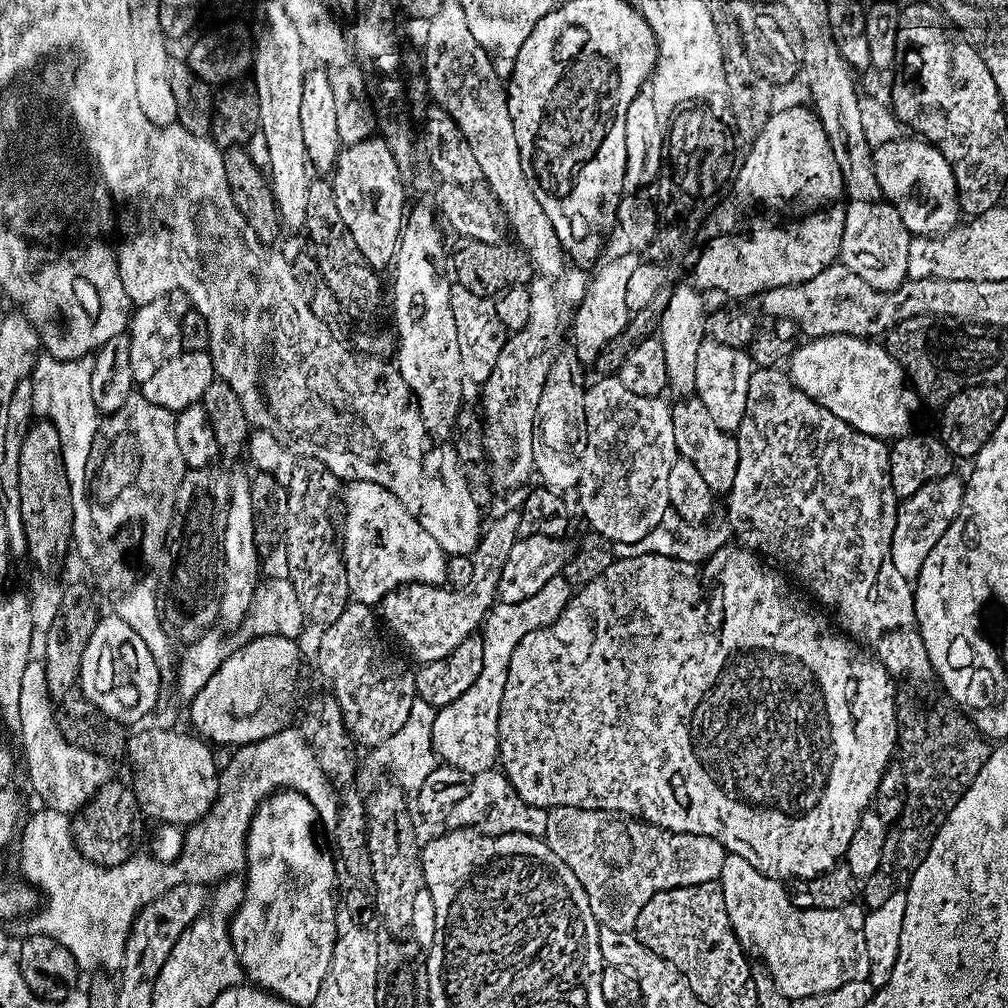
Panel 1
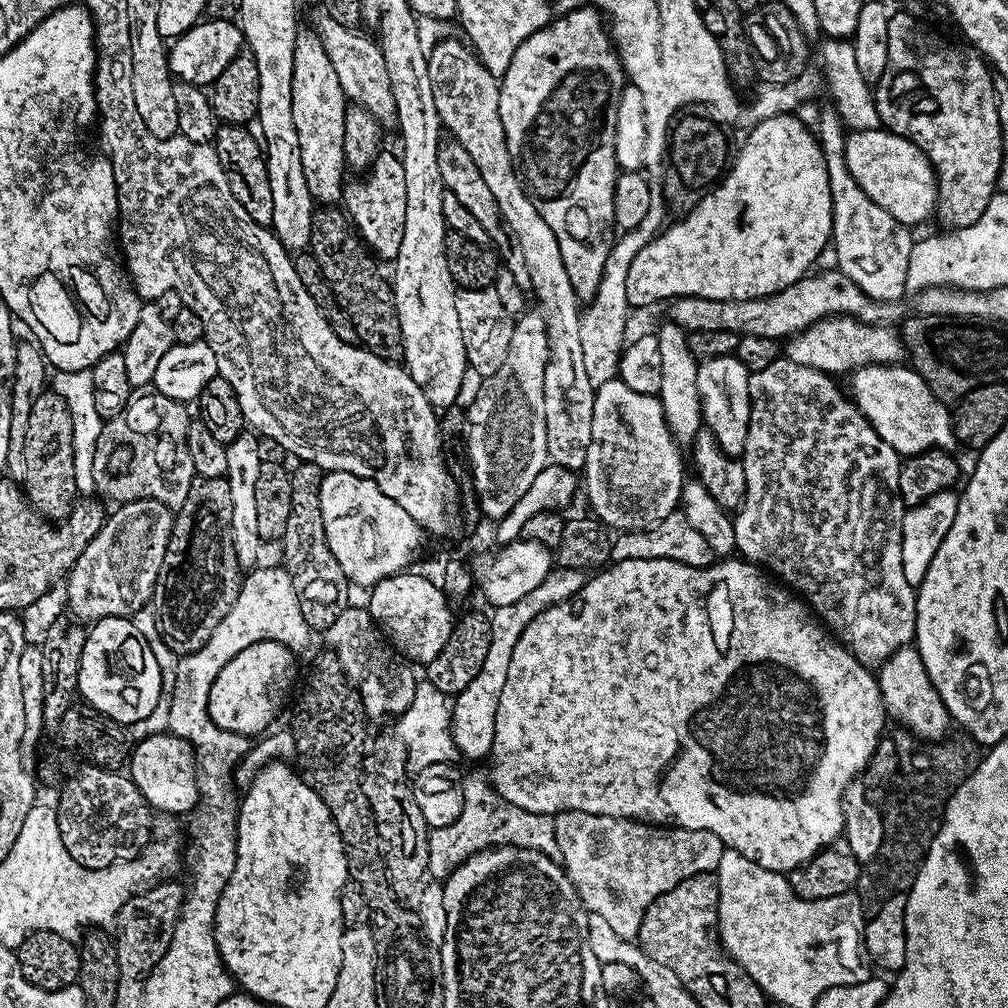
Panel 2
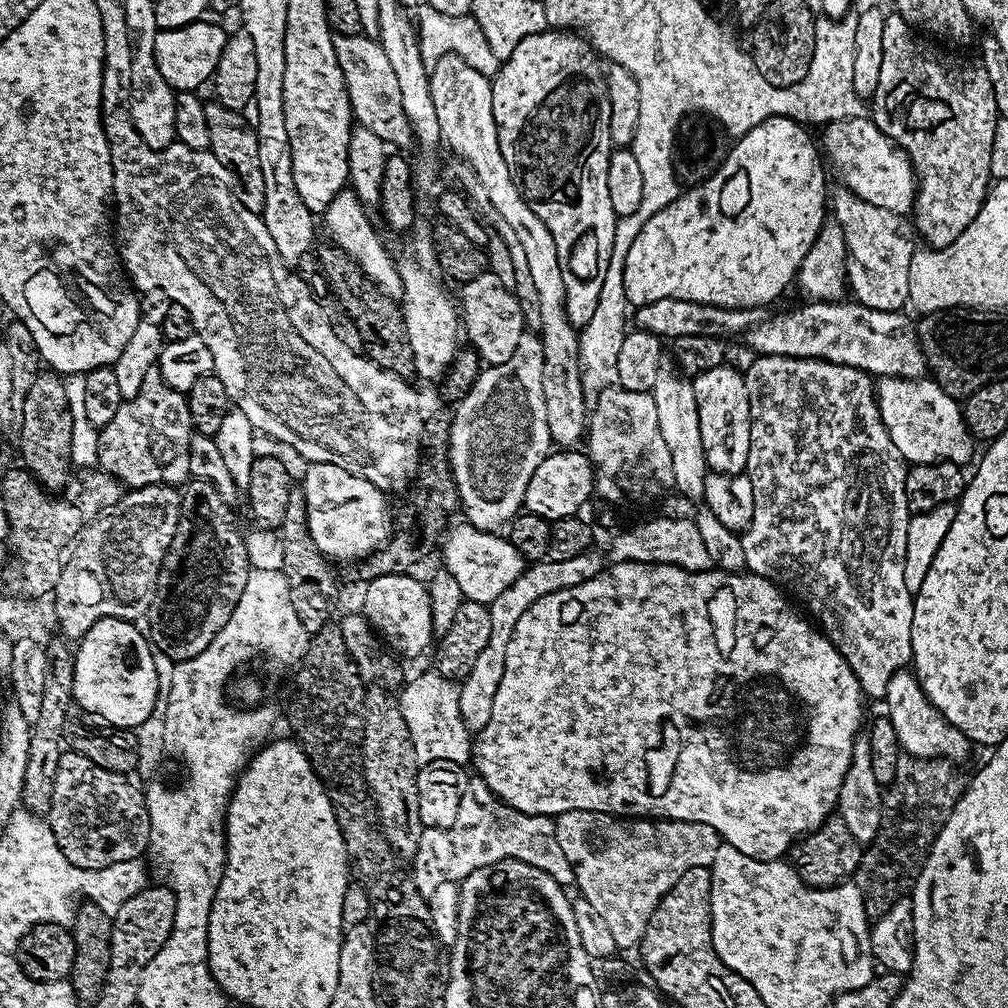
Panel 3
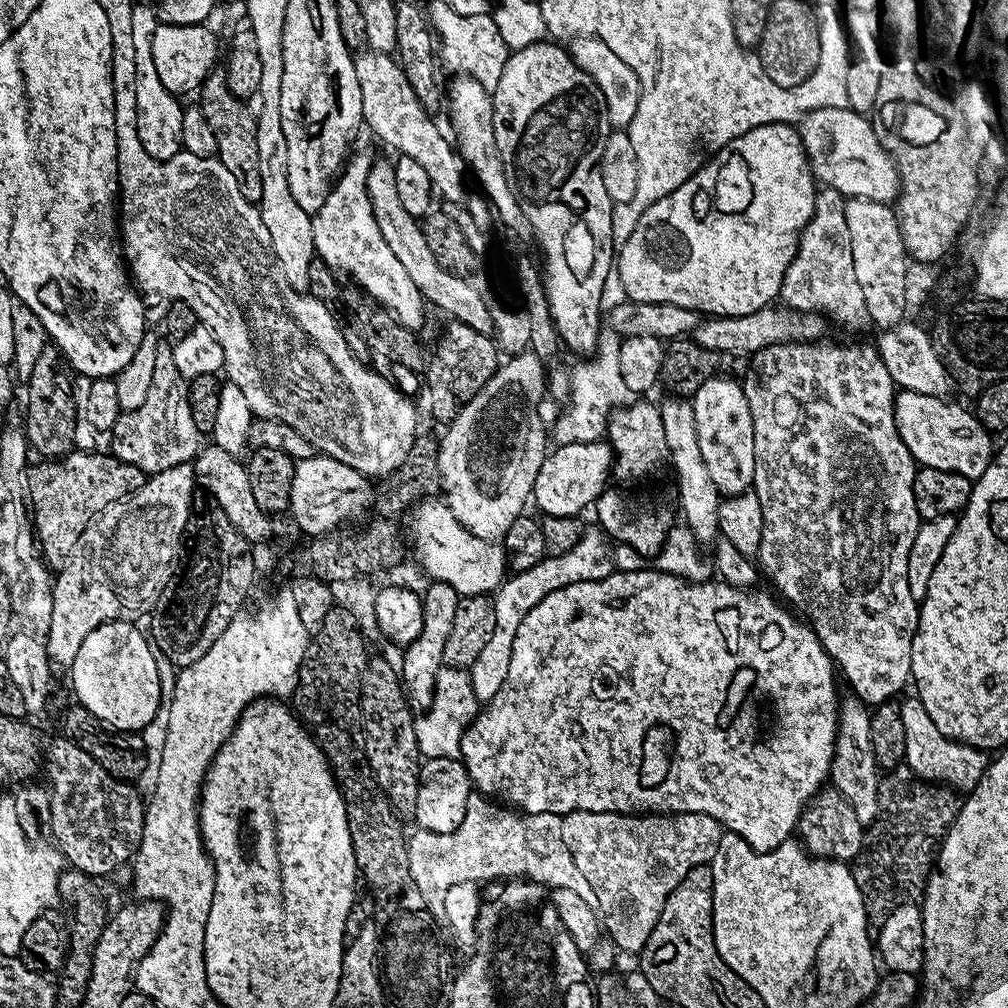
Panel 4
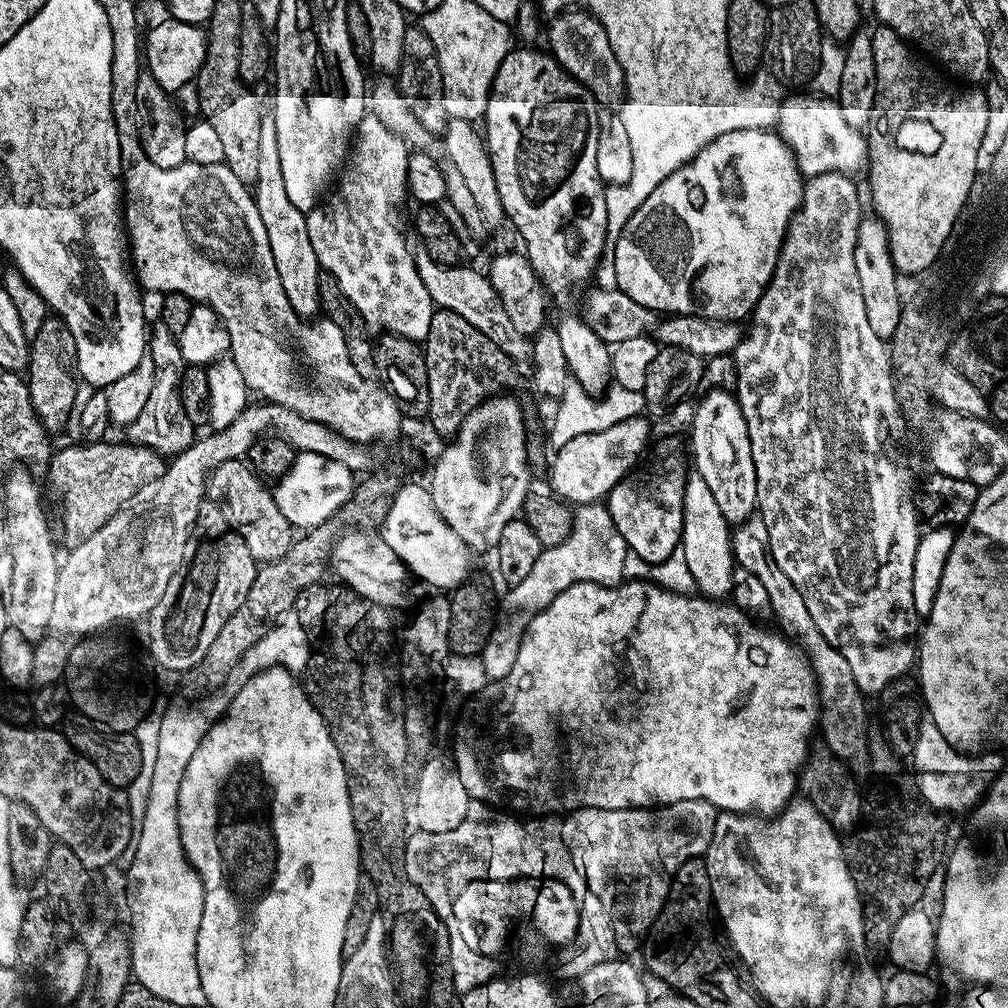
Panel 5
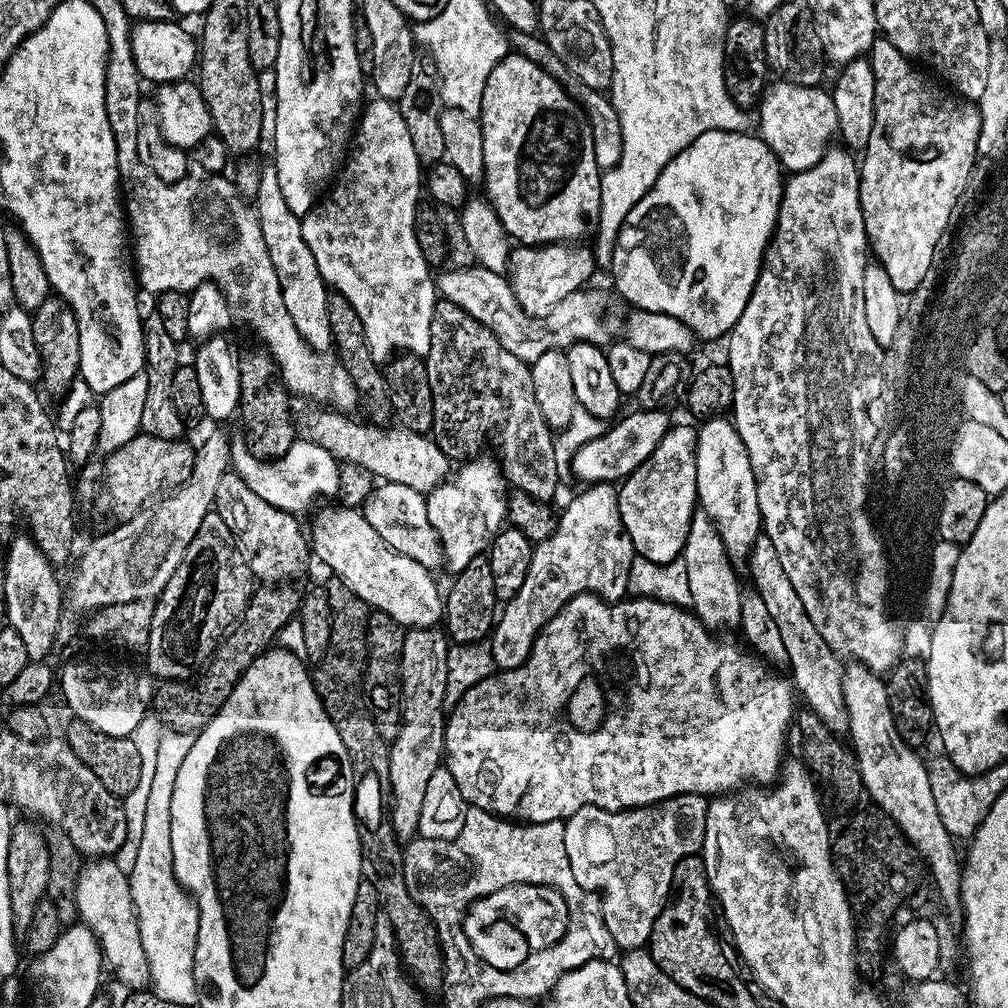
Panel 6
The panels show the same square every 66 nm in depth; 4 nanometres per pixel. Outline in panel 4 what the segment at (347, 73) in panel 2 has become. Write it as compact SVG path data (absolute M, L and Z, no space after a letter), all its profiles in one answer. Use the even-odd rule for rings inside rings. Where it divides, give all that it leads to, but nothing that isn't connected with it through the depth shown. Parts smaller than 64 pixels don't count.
M359 51L354 57L355 73L362 93L364 124L399 155L418 162L431 179L433 189L442 200L462 204L466 196L462 172L466 170L463 157L453 143L440 132L436 121L425 111L413 92L399 61L389 53Z

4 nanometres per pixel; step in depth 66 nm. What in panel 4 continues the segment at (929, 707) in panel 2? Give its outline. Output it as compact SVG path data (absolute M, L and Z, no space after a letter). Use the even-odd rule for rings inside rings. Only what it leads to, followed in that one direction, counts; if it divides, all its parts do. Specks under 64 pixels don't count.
M911 699L900 704L902 726L906 729L904 764L922 780L947 786L960 794L971 792L988 771L989 753L969 744L961 744L958 740L946 738L942 730L938 730L938 726L930 722L930 714L926 714L920 699Z

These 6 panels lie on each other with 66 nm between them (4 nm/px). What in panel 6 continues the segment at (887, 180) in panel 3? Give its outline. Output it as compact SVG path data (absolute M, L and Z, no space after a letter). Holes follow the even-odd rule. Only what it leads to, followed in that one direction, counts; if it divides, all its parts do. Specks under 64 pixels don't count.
M776 83L767 89L759 105L758 132L789 173L805 172L824 157L824 153L828 151L837 135L839 122L832 94L828 90L823 92L823 87L820 86L807 88L801 84Z

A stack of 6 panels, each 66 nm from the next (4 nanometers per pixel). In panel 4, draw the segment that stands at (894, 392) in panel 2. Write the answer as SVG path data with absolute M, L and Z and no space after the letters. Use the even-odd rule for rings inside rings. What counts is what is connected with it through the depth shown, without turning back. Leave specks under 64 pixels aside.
M897 391L894 396L894 411L896 413L896 429L900 435L900 441L910 450L913 460L916 461L917 465L925 468L937 468L938 470L946 470L947 472L957 472L966 477L967 480L975 482L977 478L986 470L986 466L990 466L992 457L994 455L994 444L992 448L992 440L994 440L993 433L989 432L988 429L982 427L978 422L978 418L971 411L968 412L960 404L947 404L947 399L940 399L934 396L927 396L926 394L914 393L909 391Z

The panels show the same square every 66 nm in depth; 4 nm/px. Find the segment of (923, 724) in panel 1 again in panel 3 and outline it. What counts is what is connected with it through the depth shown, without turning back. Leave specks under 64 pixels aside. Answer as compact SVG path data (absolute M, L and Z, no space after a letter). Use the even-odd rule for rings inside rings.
M907 754L898 758L896 780L882 792L882 826L871 844L863 849L854 877L869 918L886 914L886 910L911 893L936 835L968 786L969 777L956 768L959 767L950 760L920 760Z

